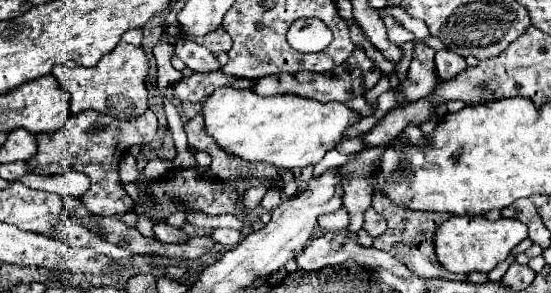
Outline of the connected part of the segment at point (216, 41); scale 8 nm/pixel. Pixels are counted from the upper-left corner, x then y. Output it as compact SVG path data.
M217 28L213 34L207 34L207 36L195 36L195 42L205 46L215 56L219 56L221 52L229 52L233 44L231 36L223 28Z

